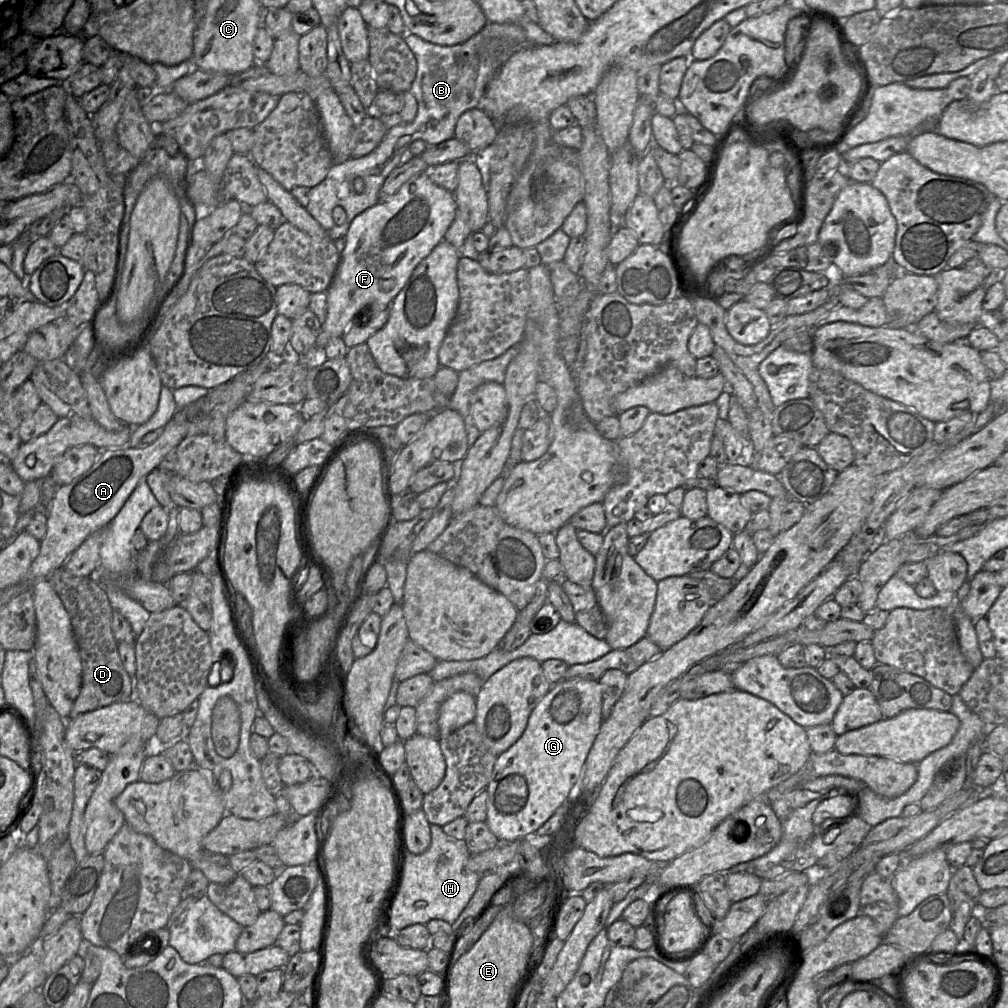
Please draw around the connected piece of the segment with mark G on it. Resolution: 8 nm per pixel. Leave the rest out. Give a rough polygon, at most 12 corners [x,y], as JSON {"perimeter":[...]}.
{"perimeter":[[553,684],[494,764],[486,824],[533,836],[577,788],[601,684]]}

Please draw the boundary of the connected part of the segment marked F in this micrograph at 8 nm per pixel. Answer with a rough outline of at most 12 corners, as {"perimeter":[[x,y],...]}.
{"perimeter":[[425,172],[355,217],[307,369],[389,309],[444,240],[454,193]]}

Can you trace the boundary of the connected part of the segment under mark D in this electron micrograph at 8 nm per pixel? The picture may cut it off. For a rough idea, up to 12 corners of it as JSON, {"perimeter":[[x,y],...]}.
{"perimeter":[[62,566],[48,580],[69,615],[82,663],[68,719],[133,700],[111,628],[90,576]]}

